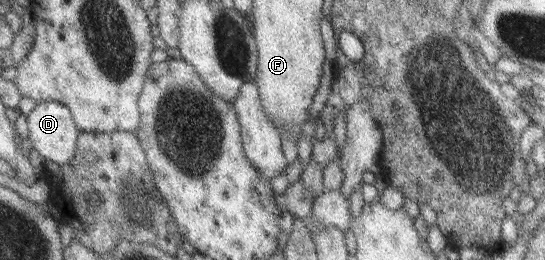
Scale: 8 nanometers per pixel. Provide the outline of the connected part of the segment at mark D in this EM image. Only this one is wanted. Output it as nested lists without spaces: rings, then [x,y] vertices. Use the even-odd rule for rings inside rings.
[[[52,101],[38,103],[27,116],[27,140],[43,160],[65,165],[74,155],[80,133],[65,106]]]

